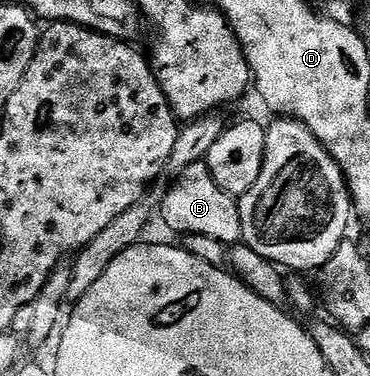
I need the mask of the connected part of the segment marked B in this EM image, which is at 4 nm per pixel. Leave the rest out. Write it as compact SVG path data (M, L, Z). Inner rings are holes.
M198 162L176 173L173 185L165 192L161 200L159 215L164 222L182 237L191 234L207 234L207 238L219 238L226 246L232 246L241 240L241 223L237 200L227 194L211 174L208 163Z

